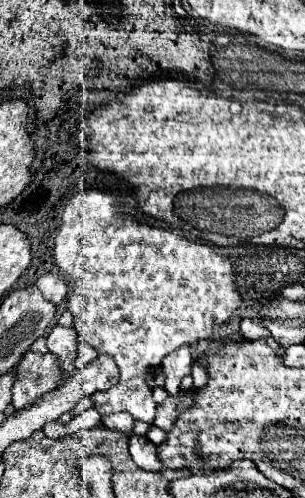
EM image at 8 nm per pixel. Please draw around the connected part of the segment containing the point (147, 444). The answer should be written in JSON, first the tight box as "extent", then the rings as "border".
{"extent":[130,436,162,472],"border":[[[130,436],[130,456],[142,470],[158,472],[162,468],[156,458],[156,446],[146,436]]]}

